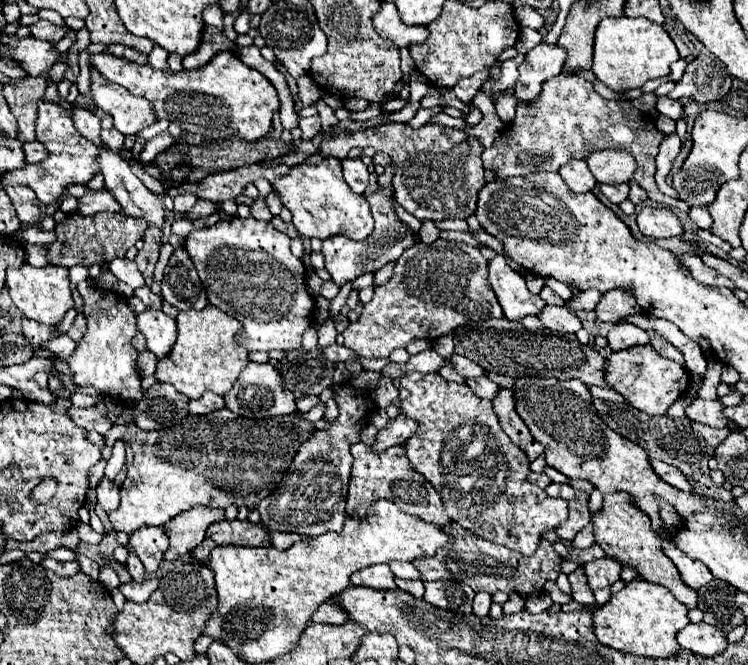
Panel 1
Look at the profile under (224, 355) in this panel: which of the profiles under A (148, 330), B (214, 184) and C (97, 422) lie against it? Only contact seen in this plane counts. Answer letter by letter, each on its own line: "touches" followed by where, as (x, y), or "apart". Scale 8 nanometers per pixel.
A: touches (174, 343)
B: apart
C: apart

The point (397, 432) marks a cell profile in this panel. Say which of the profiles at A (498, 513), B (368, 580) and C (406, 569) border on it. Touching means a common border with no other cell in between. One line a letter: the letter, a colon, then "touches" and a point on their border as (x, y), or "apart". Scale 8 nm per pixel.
A: touches (415, 430)
B: apart
C: apart

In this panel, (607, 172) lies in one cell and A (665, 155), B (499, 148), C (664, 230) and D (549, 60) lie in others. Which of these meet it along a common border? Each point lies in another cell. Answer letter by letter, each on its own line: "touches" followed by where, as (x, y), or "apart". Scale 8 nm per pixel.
A: apart
B: touches (617, 148)
C: apart
D: apart

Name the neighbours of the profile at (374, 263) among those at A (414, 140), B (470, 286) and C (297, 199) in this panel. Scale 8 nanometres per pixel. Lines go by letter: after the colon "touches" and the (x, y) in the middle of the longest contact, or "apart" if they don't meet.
A: touches (391, 179)
B: touches (406, 249)
C: touches (353, 238)

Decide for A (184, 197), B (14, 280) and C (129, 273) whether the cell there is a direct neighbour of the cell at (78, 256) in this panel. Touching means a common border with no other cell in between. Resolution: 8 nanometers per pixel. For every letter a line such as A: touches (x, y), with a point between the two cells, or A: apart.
A: apart
B: touches (58, 265)
C: touches (114, 258)

